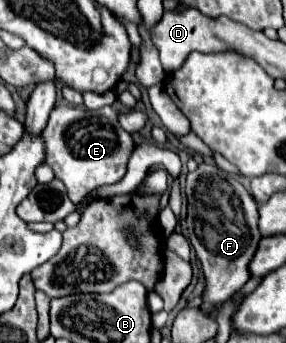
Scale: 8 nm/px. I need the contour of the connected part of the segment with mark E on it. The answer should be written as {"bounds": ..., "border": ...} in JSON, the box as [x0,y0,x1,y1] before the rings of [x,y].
{"bounds":[43,105,135,203],"border":[[[55,105],[49,123],[43,129],[43,139],[47,147],[45,163],[51,165],[55,177],[63,181],[73,203],[79,203],[87,193],[101,185],[121,181],[135,149],[131,135],[119,125],[119,111],[113,107],[87,111],[71,105]]]}

